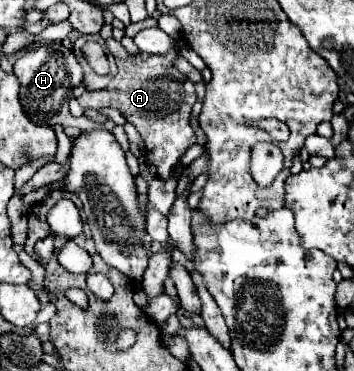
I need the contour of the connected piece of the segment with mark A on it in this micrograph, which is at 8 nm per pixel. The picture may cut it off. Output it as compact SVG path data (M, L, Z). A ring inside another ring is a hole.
M115 38L107 40L107 48L117 60L119 72L111 84L103 90L83 92L77 100L83 108L117 108L127 122L131 122L145 142L145 160L155 166L161 180L169 180L177 164L181 162L185 150L195 144L195 134L189 126L189 114L197 100L195 84L187 80L179 70L175 70L173 60L179 56L177 50L171 50L163 56L157 54L127 54L121 42Z

